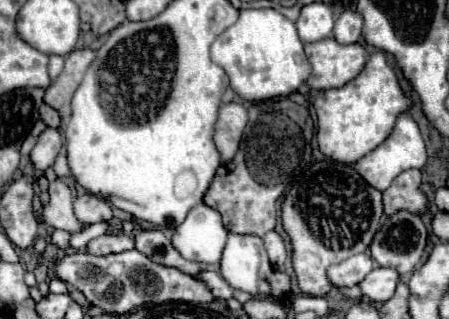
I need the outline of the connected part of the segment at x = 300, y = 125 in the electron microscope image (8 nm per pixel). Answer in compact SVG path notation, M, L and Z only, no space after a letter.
M289 97L253 103L249 107L249 125L241 139L237 155L217 169L217 175L205 195L205 203L221 213L229 233L253 233L263 237L277 225L277 201L291 183L287 169L303 169L311 163L311 141L315 125L309 109L293 103Z

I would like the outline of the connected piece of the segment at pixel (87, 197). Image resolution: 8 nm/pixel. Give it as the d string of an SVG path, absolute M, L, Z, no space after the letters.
M91 193L79 195L75 199L75 203L73 203L73 209L75 209L77 219L83 225L91 225L91 223L99 223L99 221L109 221L113 217L111 205L105 199L97 197L97 195L91 195Z

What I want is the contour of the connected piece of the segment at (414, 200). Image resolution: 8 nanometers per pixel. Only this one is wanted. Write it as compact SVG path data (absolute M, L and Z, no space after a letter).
M409 169L395 177L391 187L383 191L385 215L391 217L399 211L409 211L413 215L423 215L429 211L429 199L421 189L421 171Z

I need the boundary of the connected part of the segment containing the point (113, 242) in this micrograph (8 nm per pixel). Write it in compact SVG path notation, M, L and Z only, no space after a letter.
M107 233L107 235L93 239L87 245L87 251L93 255L109 255L109 253L121 253L121 251L127 251L133 247L135 247L133 237L129 237L125 233Z

